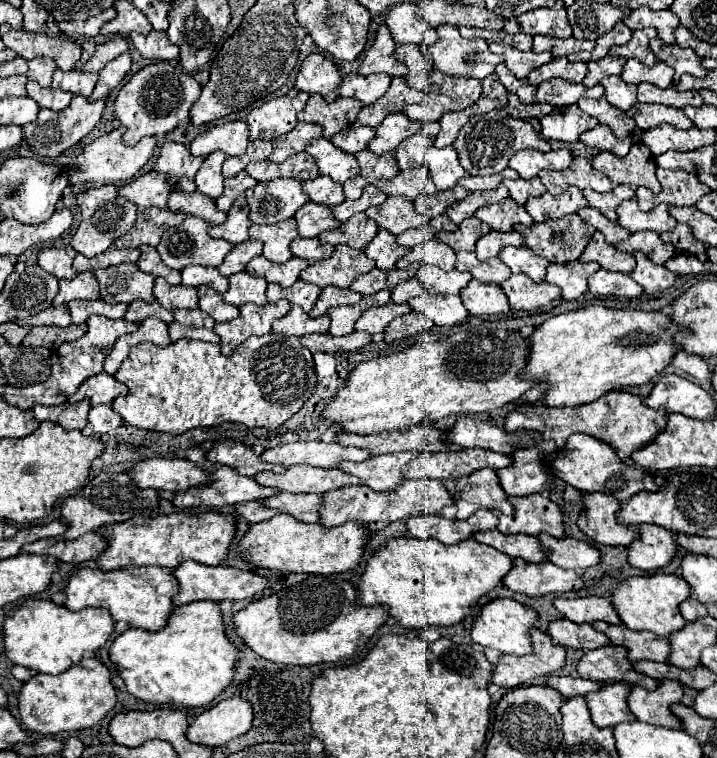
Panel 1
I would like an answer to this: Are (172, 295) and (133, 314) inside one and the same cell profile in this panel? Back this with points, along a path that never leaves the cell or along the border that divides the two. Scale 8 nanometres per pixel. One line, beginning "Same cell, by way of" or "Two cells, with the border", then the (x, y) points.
Two cells, with the border (155, 301), (158, 302), (158, 304), (160, 304), (162, 308), (166, 308), (166, 310), (173, 311)

